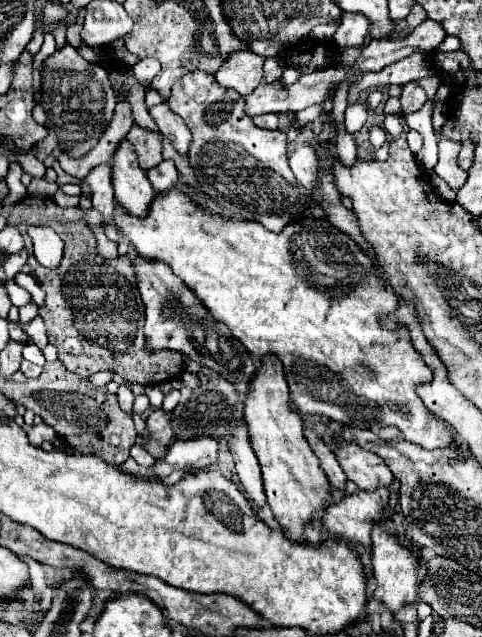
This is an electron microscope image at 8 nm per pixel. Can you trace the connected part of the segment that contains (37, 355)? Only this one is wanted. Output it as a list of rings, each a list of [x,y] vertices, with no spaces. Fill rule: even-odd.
[[[33,342],[31,344],[25,344],[23,348],[23,358],[37,364],[37,366],[45,366],[45,356],[43,356],[43,350],[37,348]]]

